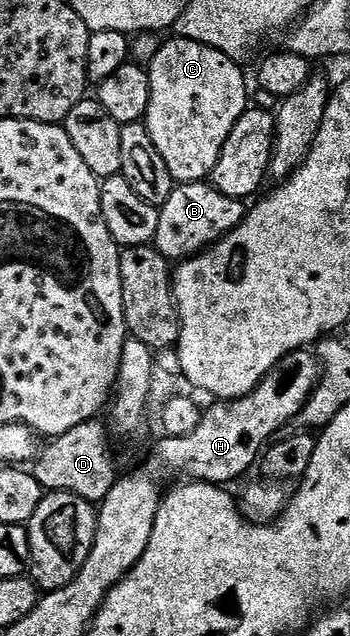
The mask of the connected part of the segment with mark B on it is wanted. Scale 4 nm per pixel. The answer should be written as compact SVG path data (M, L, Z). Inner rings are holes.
M208 180L173 185L170 196L158 209L160 215L154 245L156 251L169 260L183 260L208 249L213 242L236 228L246 213L241 199L222 196L222 192L218 192L218 188Z

